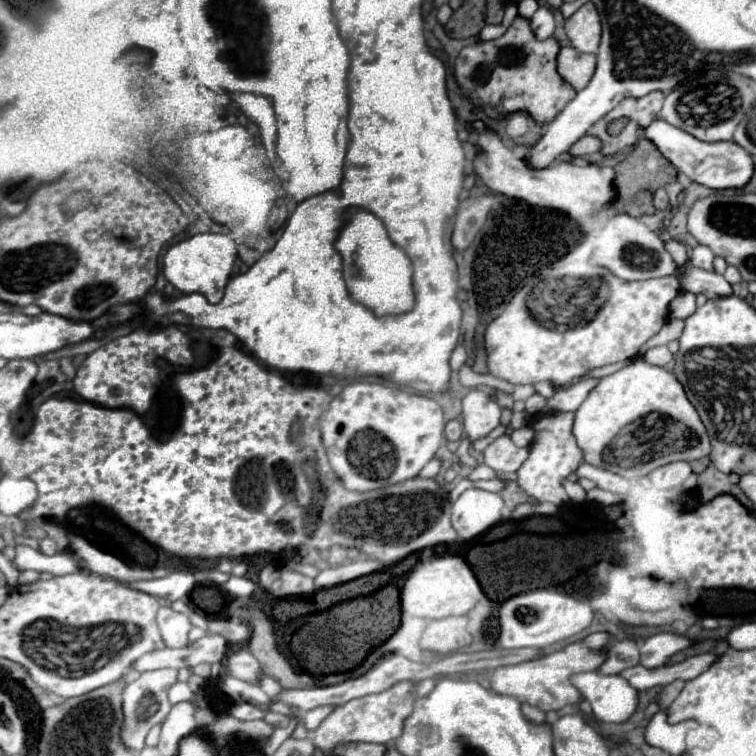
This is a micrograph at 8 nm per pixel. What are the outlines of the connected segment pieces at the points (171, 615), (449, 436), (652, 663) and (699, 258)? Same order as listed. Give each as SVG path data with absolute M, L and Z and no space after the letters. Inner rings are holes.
M162 606L158 610L158 626L160 626L160 632L162 632L166 646L182 648L188 644L188 632L192 626L190 626L186 614L174 612L172 608Z
M450 420L450 422L446 424L444 434L446 434L446 440L450 440L450 442L460 440L460 438L462 438L462 424L460 424L460 420Z
M660 632L650 638L646 638L640 644L640 664L644 668L660 668L662 664L668 662L670 656L674 656L680 650L686 650L692 646L694 640L670 632Z
M696 246L694 250L692 250L692 258L690 258L690 262L694 264L694 266L700 266L700 268L704 268L704 270L714 270L714 266L712 266L712 250L710 248L704 248L704 246Z

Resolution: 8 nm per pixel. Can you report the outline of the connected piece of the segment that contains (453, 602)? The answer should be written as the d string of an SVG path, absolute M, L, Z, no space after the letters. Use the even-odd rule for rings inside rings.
M436 556L424 560L412 568L404 586L402 586L402 612L410 616L420 616L428 620L448 618L448 616L464 616L470 612L476 602L484 596L472 568L462 556Z

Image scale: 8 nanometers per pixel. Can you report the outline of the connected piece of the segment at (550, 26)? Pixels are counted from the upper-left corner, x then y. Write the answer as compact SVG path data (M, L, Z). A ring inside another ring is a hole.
M542 6L538 8L538 12L530 18L532 22L532 28L536 32L536 38L544 40L544 38L550 38L552 32L554 32L554 16L552 16L552 10Z

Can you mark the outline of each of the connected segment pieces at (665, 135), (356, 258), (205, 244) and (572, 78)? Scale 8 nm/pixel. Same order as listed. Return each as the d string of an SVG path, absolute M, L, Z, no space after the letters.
M654 120L646 130L644 136L652 140L658 150L668 158L682 174L686 174L692 182L708 186L712 190L728 190L728 188L744 188L754 176L754 160L736 142L702 142L692 134L664 122Z
M348 208L344 212L346 224L340 228L338 238L334 242L334 248L342 256L342 270L344 270L344 282L348 288L348 294L352 300L364 304L374 312L374 316L392 316L392 314L406 314L416 306L416 296L414 296L414 286L412 286L412 262L406 256L402 248L398 248L390 238L388 232L378 216L372 212L366 212L362 208Z
M196 234L188 240L182 240L168 248L168 252L162 258L162 272L164 278L178 288L182 294L200 292L206 296L210 304L218 304L224 296L226 284L232 274L232 266L236 260L236 242L228 238L226 234Z
M566 46L558 54L558 70L568 84L582 90L596 70L596 54L580 54L572 46Z

